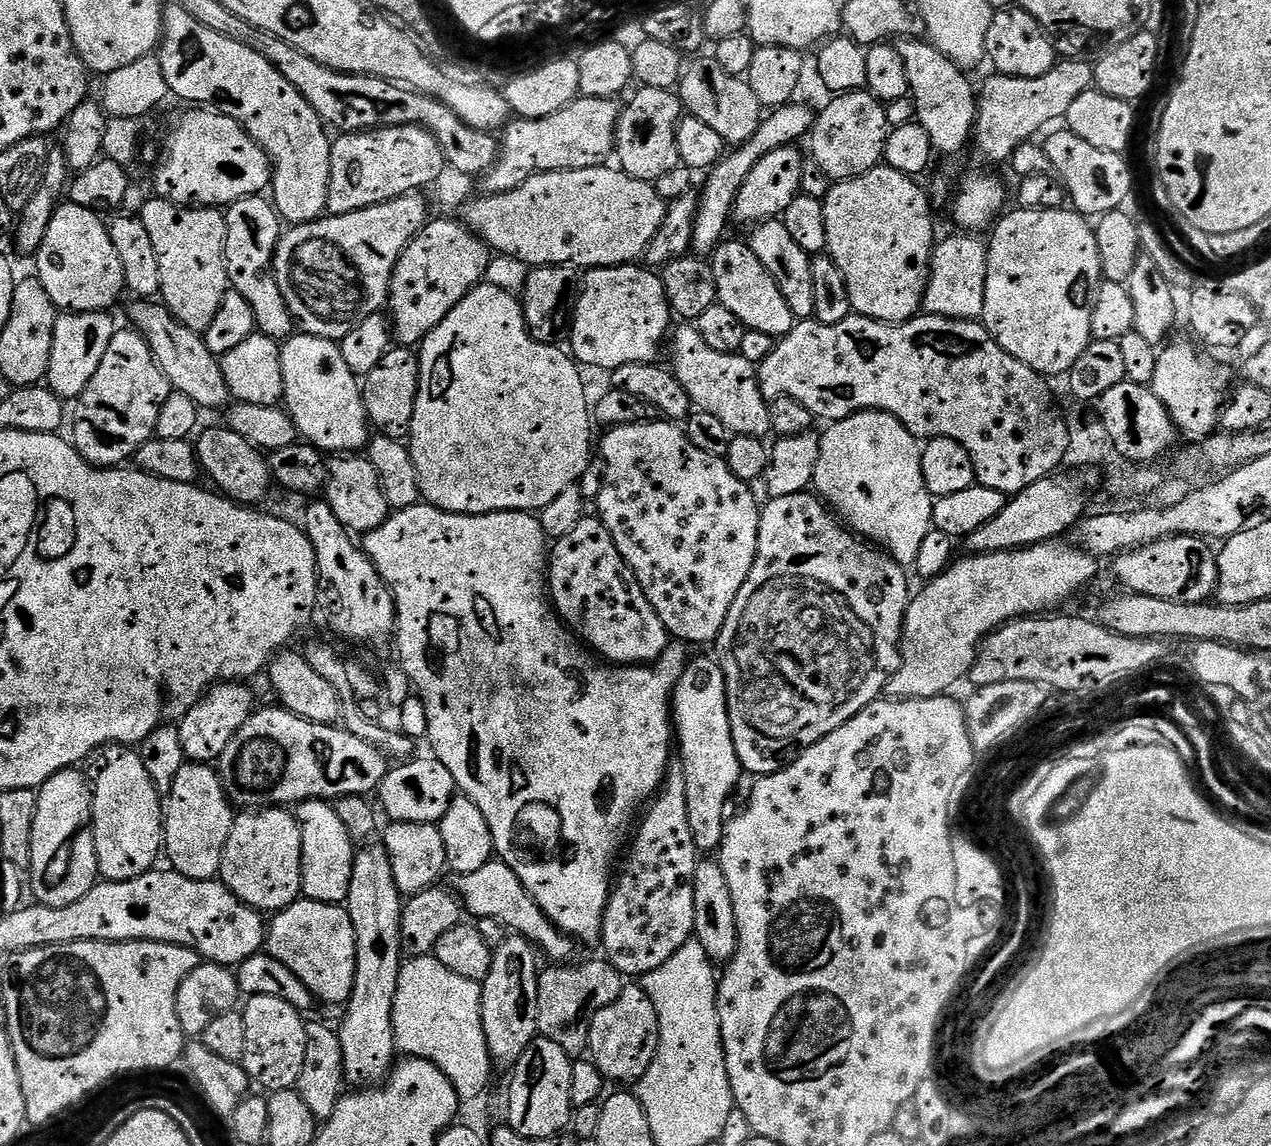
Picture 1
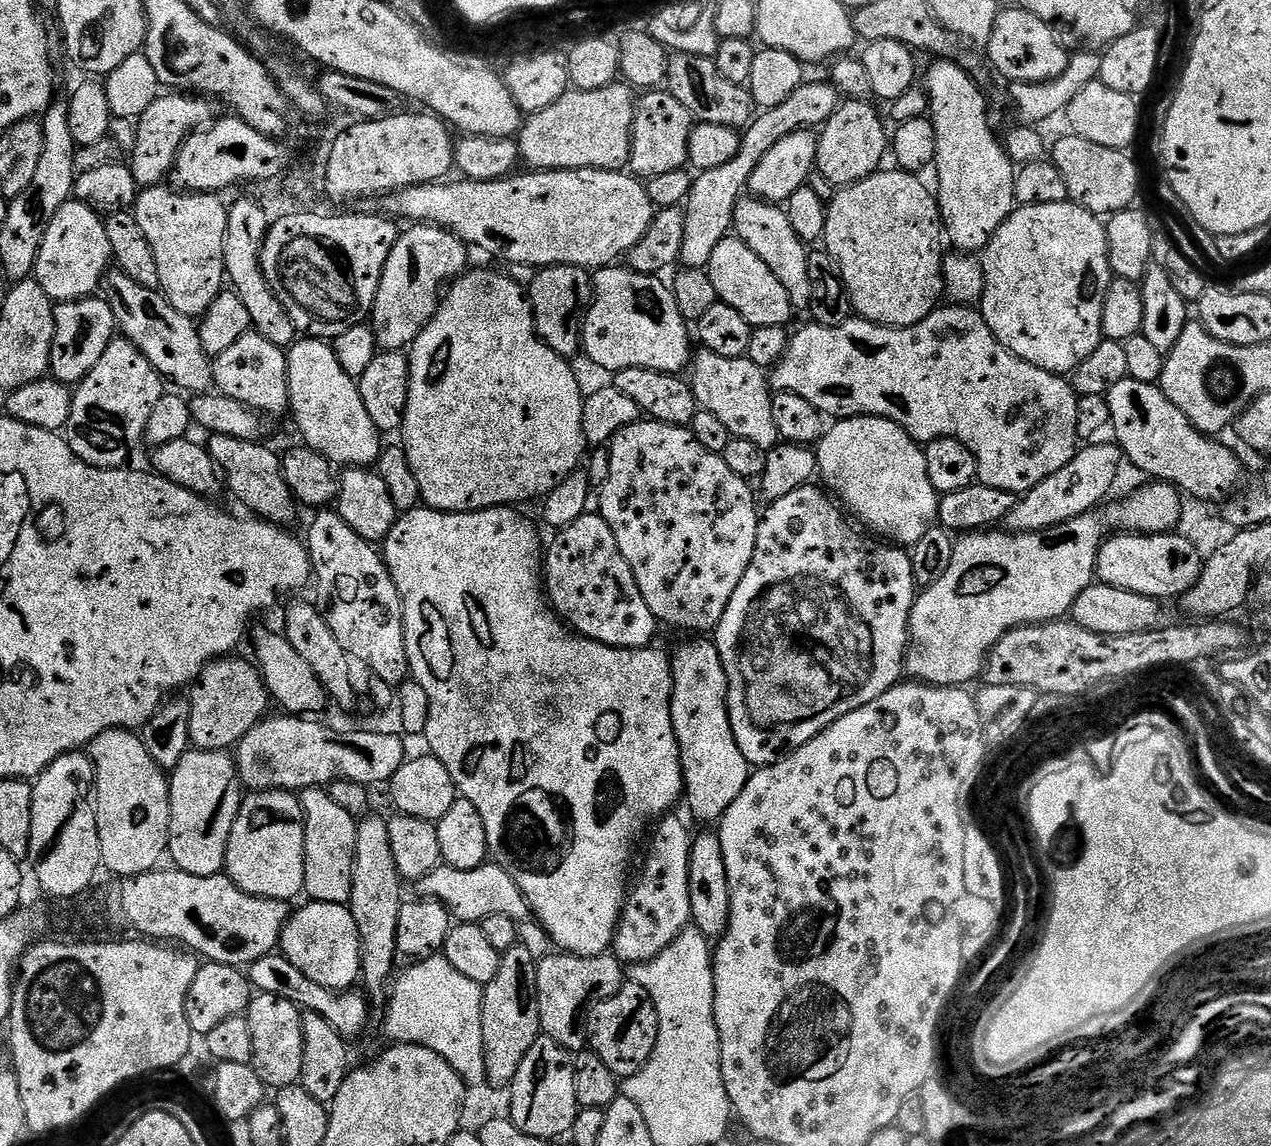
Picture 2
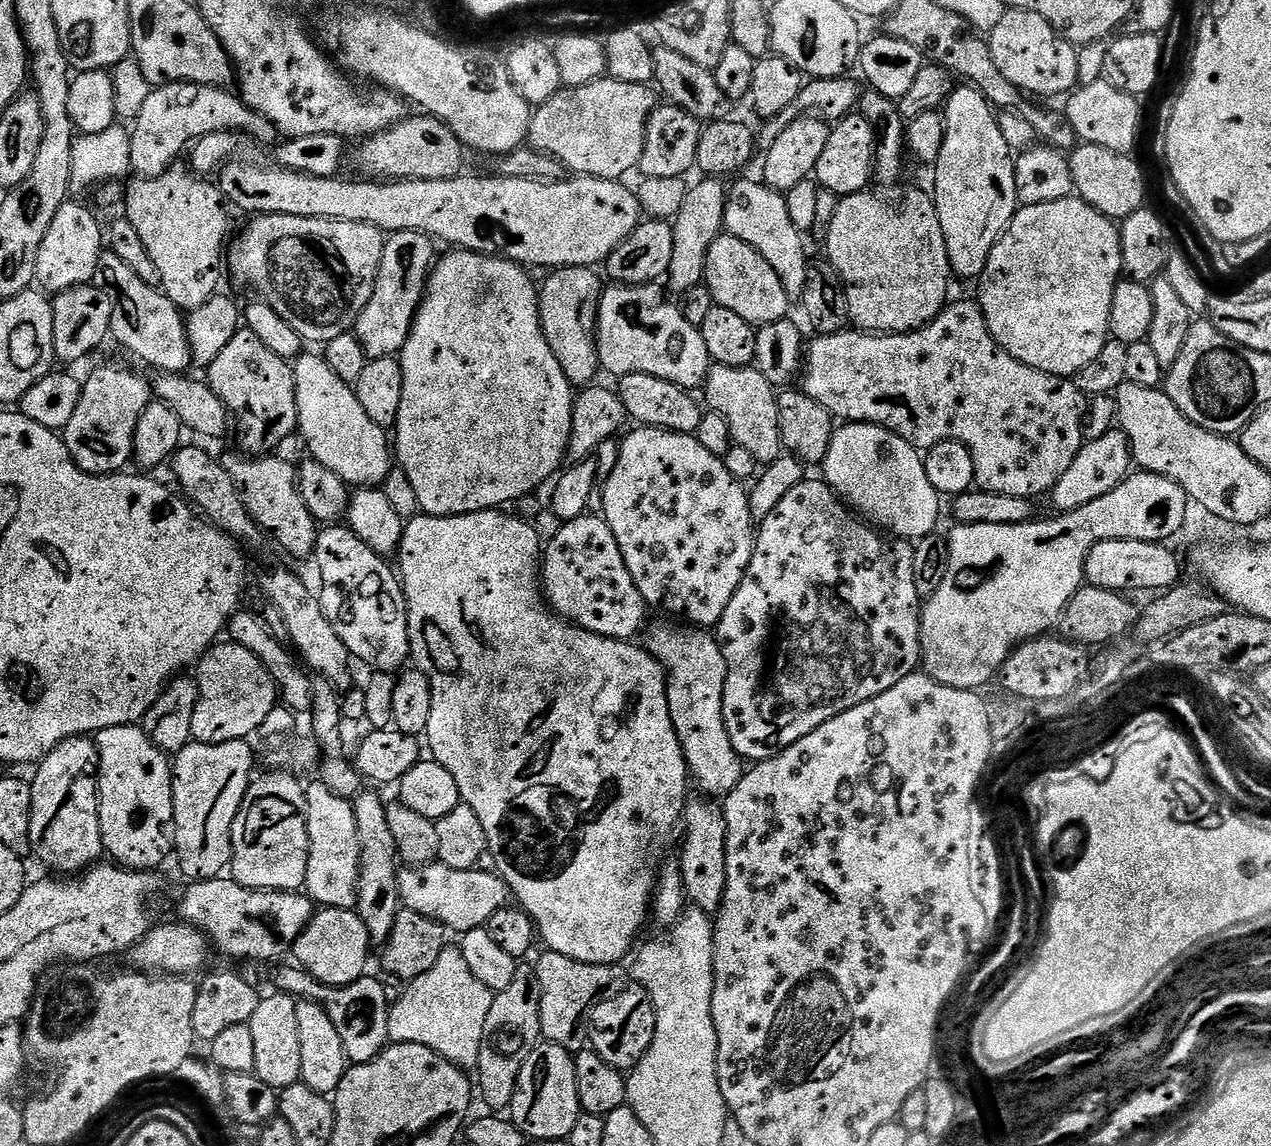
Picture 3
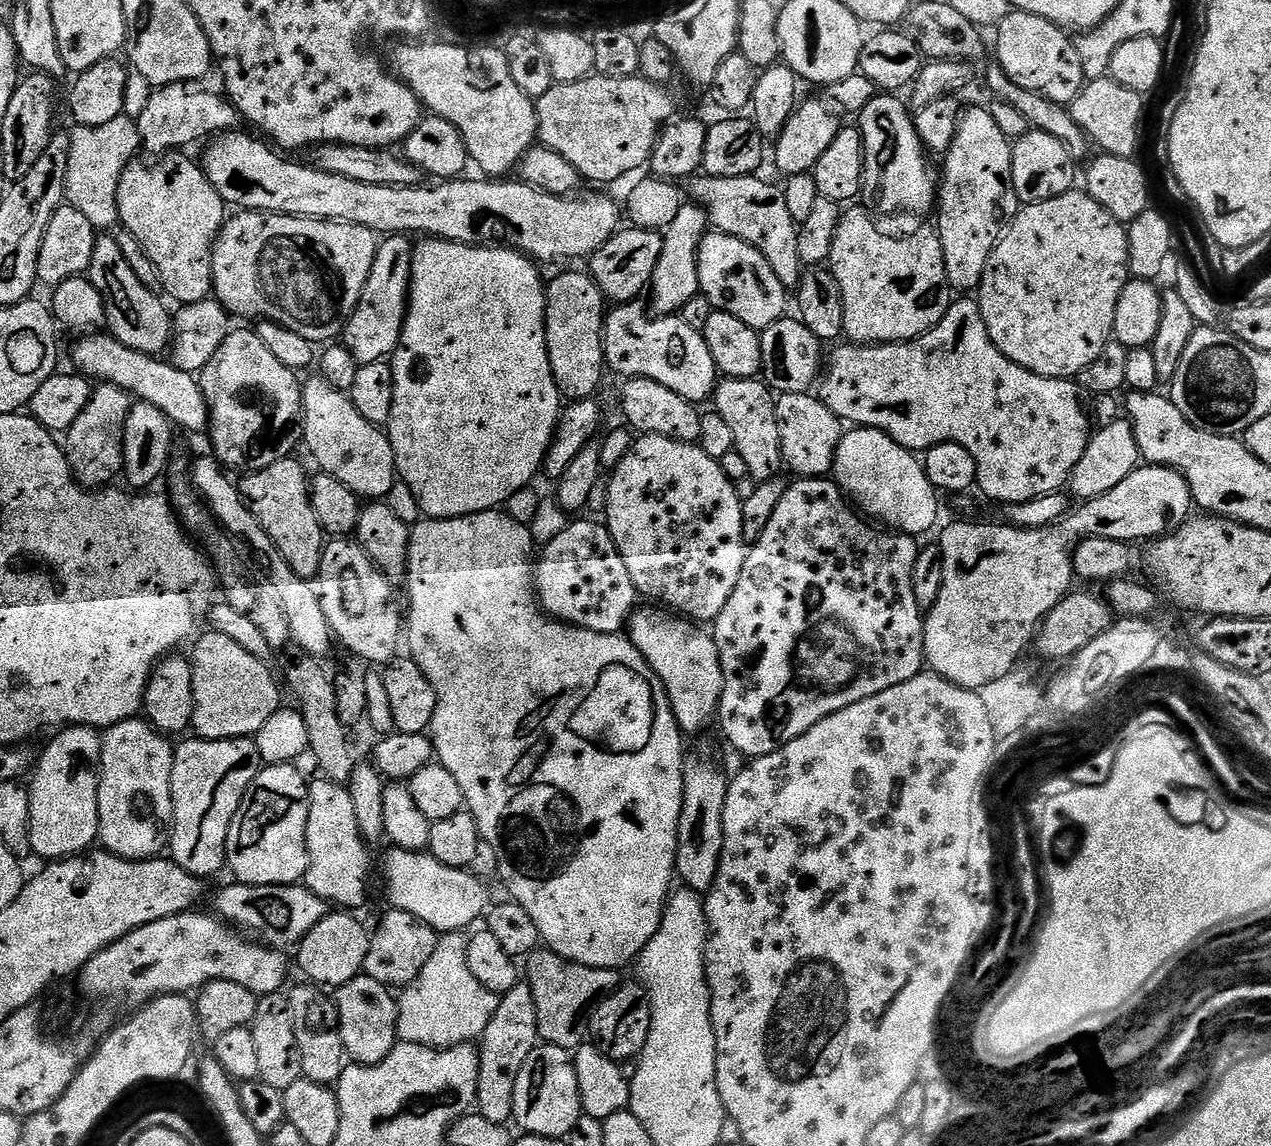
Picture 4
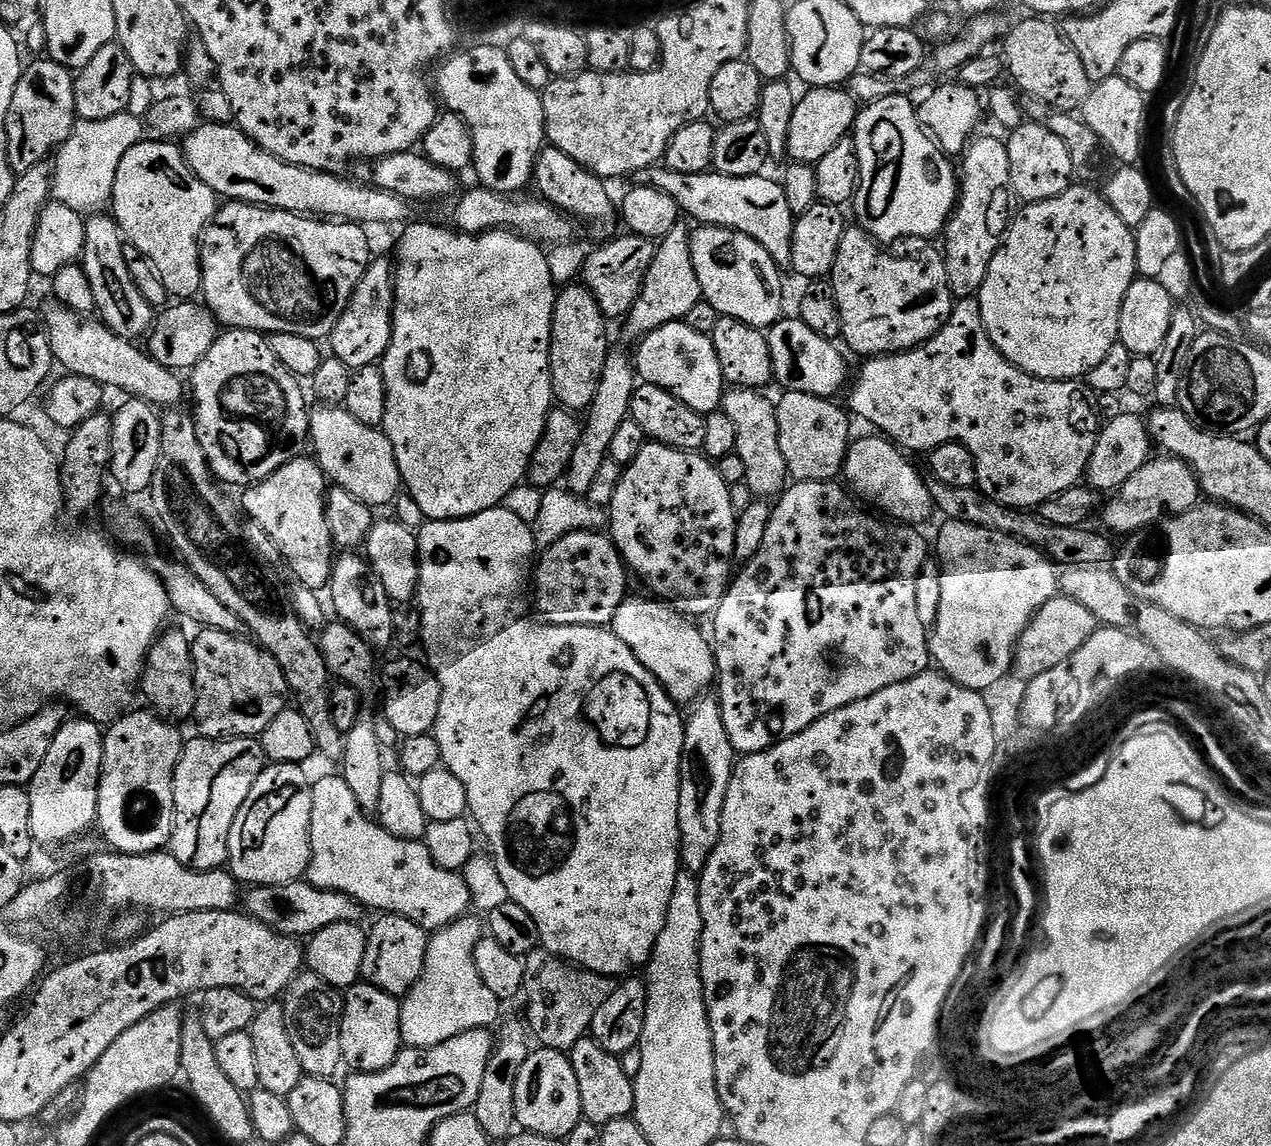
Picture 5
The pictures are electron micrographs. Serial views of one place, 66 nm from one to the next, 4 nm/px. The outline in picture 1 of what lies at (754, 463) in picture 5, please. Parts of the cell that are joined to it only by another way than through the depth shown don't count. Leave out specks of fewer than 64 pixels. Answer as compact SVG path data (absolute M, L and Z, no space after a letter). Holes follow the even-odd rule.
M684 322L679 326L681 328L677 327L670 336L670 368L678 382L682 382L682 390L690 394L693 405L699 411L714 414L714 418L719 418L722 426L726 426L733 436L767 437L772 432L770 402L760 389L757 365L737 353L714 350L691 323Z

